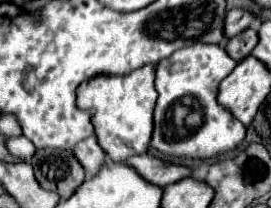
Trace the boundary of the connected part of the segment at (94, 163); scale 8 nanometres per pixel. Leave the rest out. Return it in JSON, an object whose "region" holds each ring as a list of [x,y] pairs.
{"region":[[[90,135],[86,141],[80,141],[76,147],[74,147],[74,155],[78,157],[78,161],[82,163],[82,167],[86,169],[88,177],[96,175],[100,165],[104,163],[106,159],[106,153],[102,151],[102,147],[98,145],[98,139],[96,135]]]}

